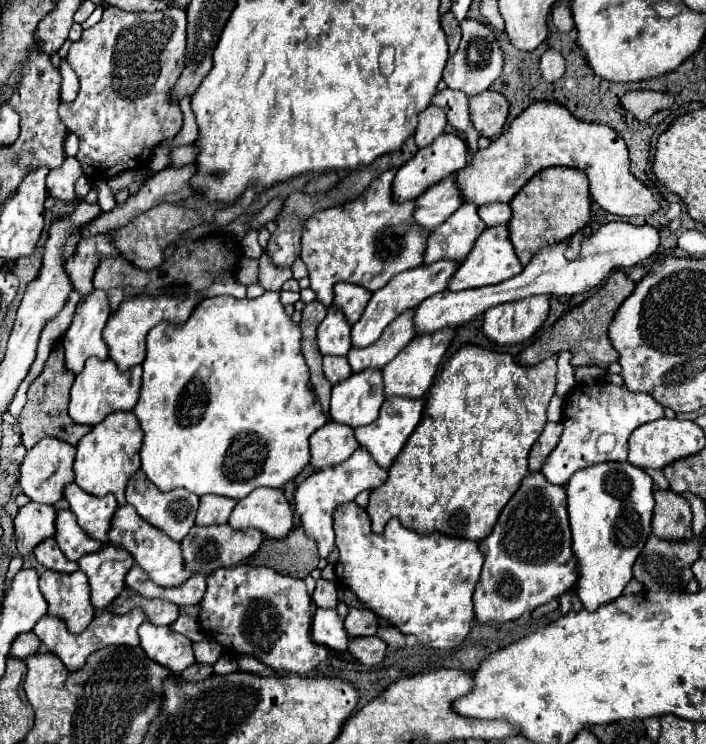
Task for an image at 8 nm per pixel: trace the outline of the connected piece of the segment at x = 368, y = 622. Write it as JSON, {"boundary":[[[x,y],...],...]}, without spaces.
{"boundary":[[[351,607],[347,617],[345,617],[345,629],[351,637],[361,637],[361,635],[375,635],[377,631],[377,615],[369,609],[359,609]]]}

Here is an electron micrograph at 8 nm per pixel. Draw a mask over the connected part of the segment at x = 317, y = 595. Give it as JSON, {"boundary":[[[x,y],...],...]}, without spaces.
{"boundary":[[[321,577],[313,591],[313,601],[317,607],[335,607],[337,605],[337,583]]]}

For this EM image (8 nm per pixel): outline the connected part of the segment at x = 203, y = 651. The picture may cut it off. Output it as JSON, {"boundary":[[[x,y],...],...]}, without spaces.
{"boundary":[[[205,637],[203,641],[193,643],[193,651],[195,651],[195,659],[197,659],[199,663],[209,663],[209,665],[213,665],[213,663],[221,657],[223,647],[221,647],[219,643],[215,643],[213,639]]]}

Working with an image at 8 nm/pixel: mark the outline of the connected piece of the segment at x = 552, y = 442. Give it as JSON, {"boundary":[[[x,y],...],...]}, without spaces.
{"boundary":[[[547,423],[529,453],[529,471],[539,471],[561,439],[561,423]]]}

